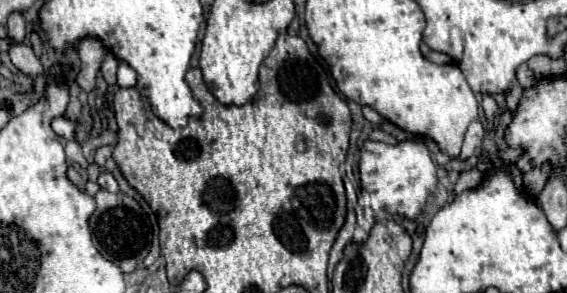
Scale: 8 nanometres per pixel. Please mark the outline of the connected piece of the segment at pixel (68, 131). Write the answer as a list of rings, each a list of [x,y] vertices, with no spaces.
[[[64,116],[52,120],[52,130],[54,130],[58,136],[66,138],[66,140],[74,140],[74,124],[72,124],[68,118],[64,118]]]

